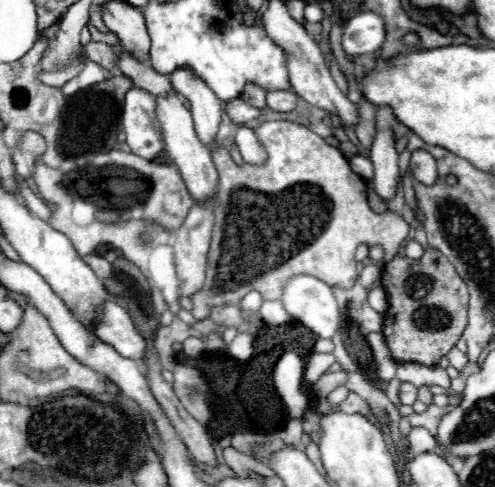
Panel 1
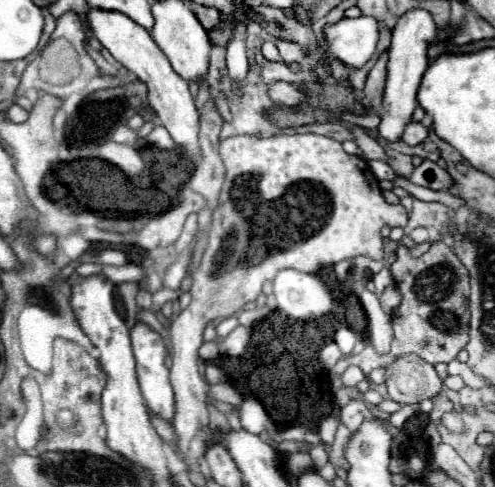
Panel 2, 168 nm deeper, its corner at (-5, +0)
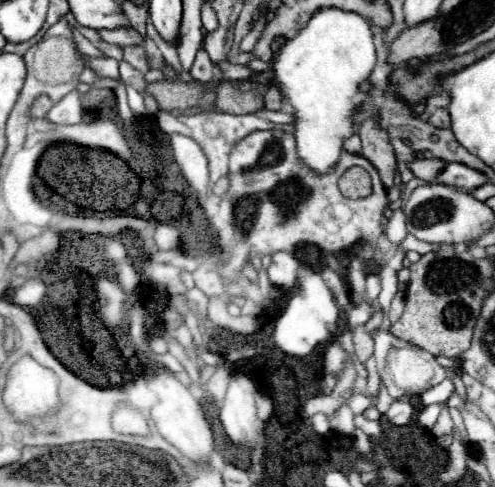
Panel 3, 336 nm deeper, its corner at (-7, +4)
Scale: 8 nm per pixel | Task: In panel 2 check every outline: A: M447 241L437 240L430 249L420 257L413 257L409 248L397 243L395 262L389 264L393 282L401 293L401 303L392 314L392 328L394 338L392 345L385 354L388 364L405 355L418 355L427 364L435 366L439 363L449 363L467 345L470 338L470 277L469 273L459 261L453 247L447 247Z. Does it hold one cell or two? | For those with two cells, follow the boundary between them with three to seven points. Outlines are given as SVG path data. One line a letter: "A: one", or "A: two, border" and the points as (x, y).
A: one

